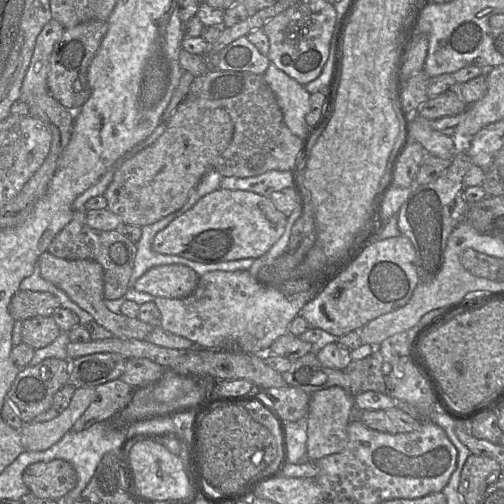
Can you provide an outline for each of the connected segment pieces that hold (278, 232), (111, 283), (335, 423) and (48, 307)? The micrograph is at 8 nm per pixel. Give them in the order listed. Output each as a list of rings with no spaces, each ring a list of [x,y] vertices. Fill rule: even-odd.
[[[219,188],[203,196],[192,208],[159,231],[152,241],[152,249],[159,254],[181,256],[203,264],[256,259],[265,254],[281,237],[286,220],[287,217],[274,207],[269,197],[250,191]]]
[[[84,209],[75,211],[70,222],[53,239],[47,251],[63,259],[92,260],[99,263],[103,268],[104,298],[120,299],[130,288],[137,246],[119,230],[104,231],[90,228],[86,224],[86,214],[87,211]]]
[[[339,386],[322,389],[310,394],[307,414],[306,459],[317,461],[325,456],[344,450],[348,442],[348,424],[354,396]]]
[[[19,289],[11,298],[9,313],[14,320],[24,321],[37,316],[52,316],[61,307],[52,293]]]

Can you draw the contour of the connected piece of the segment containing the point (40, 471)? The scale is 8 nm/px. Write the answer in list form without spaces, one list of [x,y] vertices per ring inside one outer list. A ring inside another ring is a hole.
[[[62,459],[30,464],[22,478],[37,499],[54,501],[61,501],[77,484],[75,469]]]

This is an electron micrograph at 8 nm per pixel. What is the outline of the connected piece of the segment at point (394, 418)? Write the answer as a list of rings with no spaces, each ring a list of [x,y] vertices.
[[[398,407],[384,410],[363,410],[360,421],[368,428],[390,434],[418,430],[421,423]]]

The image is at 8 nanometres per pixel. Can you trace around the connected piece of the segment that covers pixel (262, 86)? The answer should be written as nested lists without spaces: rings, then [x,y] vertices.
[[[211,69],[195,77],[186,98],[224,109],[233,122],[234,133],[229,146],[214,159],[213,169],[223,177],[247,178],[270,170],[290,171],[302,149],[304,135],[300,138],[286,126],[275,94],[263,75]]]

